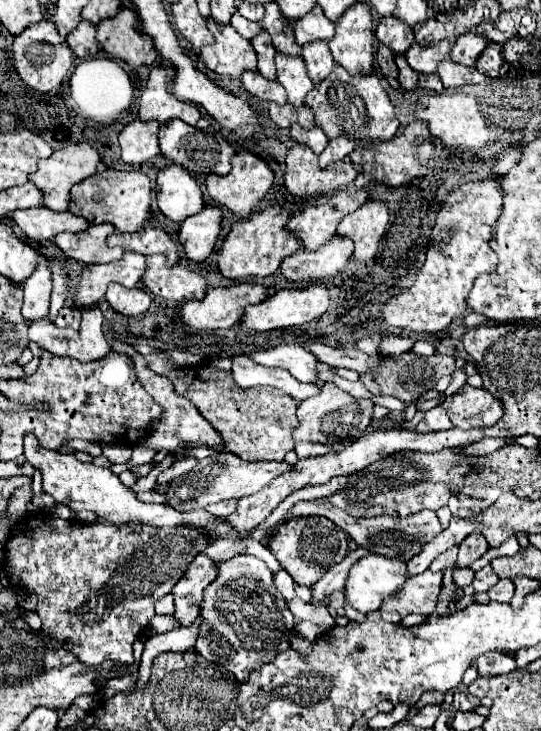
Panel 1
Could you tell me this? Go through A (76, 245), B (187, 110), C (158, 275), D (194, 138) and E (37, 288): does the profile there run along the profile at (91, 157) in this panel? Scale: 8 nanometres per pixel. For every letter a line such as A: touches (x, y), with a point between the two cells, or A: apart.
A: apart
B: apart
C: apart
D: apart
E: apart

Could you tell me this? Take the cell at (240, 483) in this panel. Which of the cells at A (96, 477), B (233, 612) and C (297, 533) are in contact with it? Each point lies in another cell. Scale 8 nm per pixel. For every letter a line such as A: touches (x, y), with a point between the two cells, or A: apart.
A: touches (181, 510)
B: apart
C: apart

